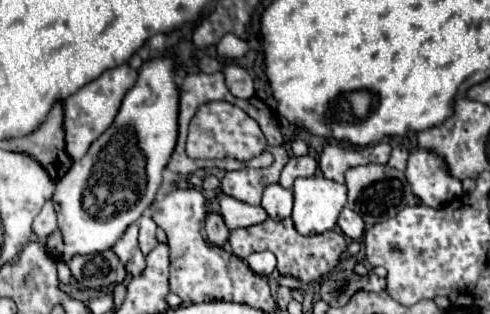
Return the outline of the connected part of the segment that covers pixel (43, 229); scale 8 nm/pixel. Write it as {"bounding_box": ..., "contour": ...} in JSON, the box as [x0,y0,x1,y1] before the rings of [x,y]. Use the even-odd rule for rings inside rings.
{"bounding_box":[33,200,57,238],"contour":[[[47,200],[43,210],[33,220],[33,232],[37,234],[37,238],[47,238],[55,230],[57,230],[57,216],[53,210],[53,202]]]}

